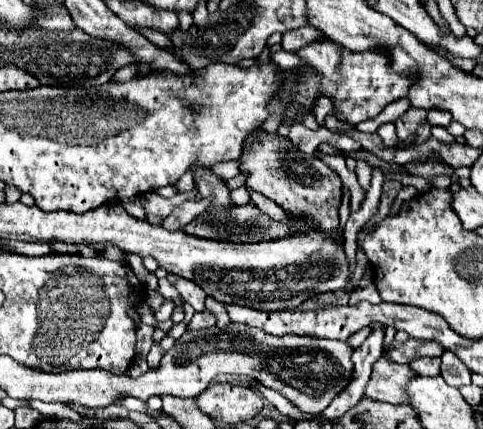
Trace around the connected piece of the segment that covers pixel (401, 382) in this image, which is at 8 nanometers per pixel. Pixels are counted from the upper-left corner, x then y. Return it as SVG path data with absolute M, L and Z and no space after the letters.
M379 359L373 365L373 375L371 375L371 381L365 389L365 395L369 399L393 403L393 405L409 403L407 385L415 377L419 377L419 375L415 375L409 365L389 363L389 361Z

